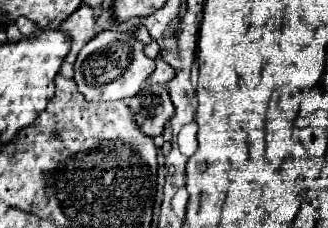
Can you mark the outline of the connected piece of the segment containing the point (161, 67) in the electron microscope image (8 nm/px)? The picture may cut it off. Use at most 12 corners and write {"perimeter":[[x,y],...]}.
{"perimeter":[[161,57],[149,83],[169,83],[175,77],[173,67]]}

